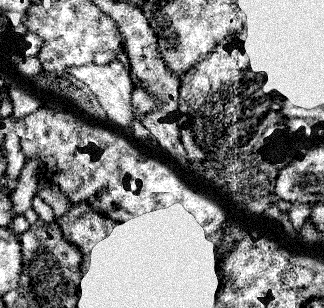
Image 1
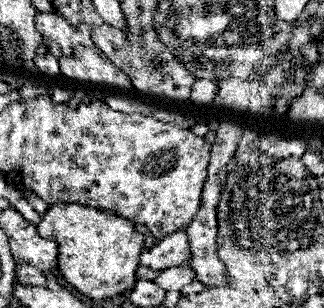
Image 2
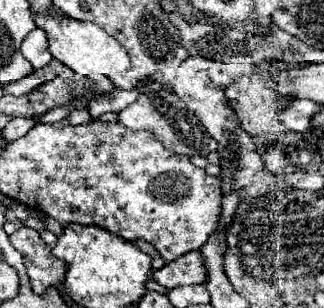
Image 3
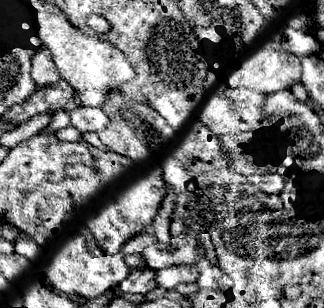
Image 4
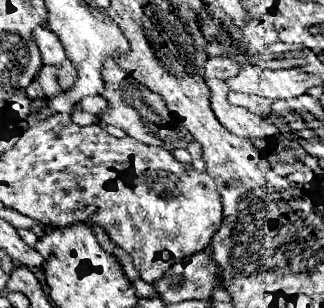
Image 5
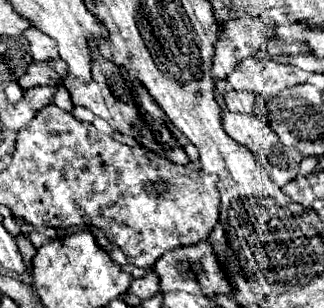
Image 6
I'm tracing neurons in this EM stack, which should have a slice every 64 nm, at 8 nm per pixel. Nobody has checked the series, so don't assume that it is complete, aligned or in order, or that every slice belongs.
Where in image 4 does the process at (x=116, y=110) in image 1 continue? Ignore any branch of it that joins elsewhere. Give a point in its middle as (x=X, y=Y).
(x=94, y=69)

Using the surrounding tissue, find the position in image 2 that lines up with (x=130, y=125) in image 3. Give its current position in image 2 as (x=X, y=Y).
(x=116, y=108)

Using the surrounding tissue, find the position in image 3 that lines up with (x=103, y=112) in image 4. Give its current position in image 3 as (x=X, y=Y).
(x=124, y=91)

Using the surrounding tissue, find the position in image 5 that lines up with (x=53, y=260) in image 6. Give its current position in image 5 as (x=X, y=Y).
(x=57, y=257)

